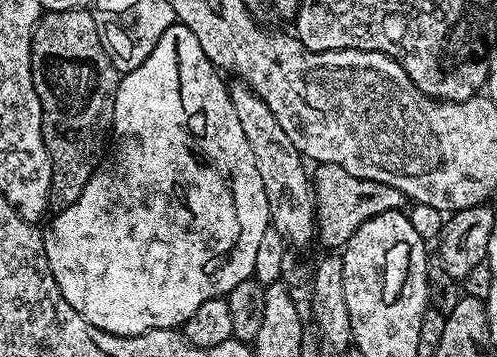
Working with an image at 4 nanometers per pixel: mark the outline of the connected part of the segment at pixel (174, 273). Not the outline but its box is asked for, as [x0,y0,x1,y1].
[43,24,271,338]

